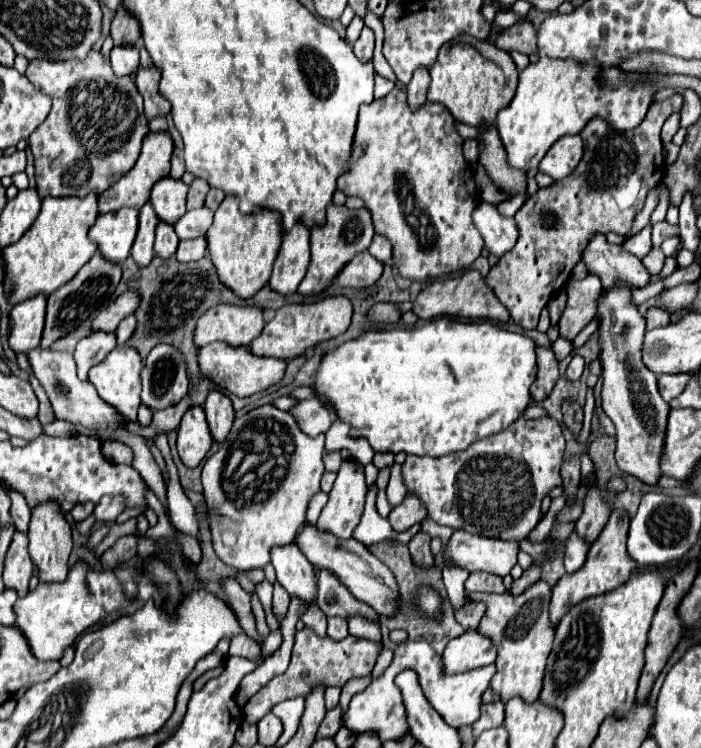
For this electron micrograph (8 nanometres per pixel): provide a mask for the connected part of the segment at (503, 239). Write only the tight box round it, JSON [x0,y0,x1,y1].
[474,202,518,256]

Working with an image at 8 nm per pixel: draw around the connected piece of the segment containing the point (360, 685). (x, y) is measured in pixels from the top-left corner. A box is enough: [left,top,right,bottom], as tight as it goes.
[340,676,372,710]

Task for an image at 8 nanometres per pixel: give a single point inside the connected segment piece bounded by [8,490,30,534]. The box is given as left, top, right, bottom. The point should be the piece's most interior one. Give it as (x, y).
(20, 513)

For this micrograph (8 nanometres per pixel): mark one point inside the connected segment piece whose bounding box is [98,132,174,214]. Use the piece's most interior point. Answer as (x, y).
(133, 190)

